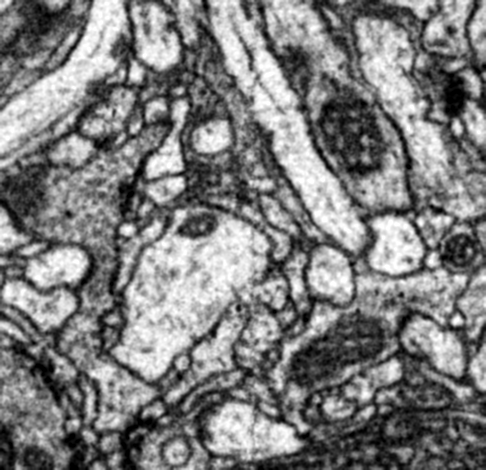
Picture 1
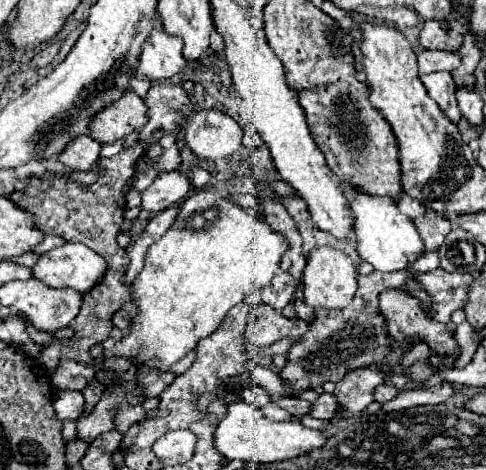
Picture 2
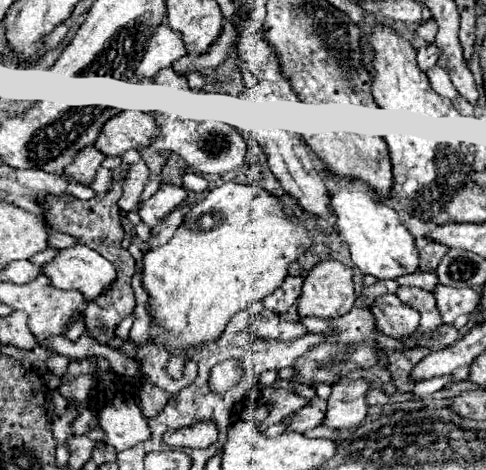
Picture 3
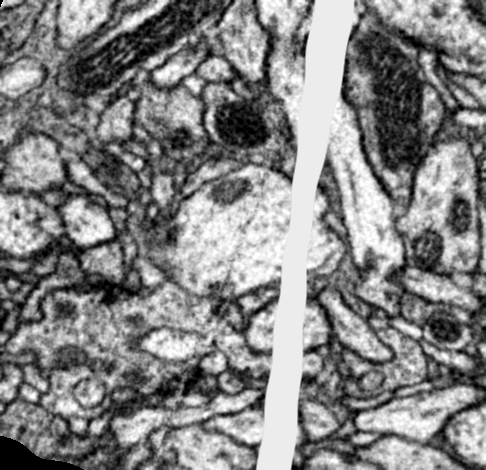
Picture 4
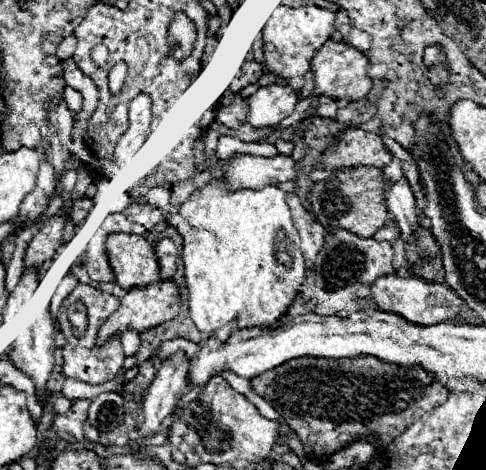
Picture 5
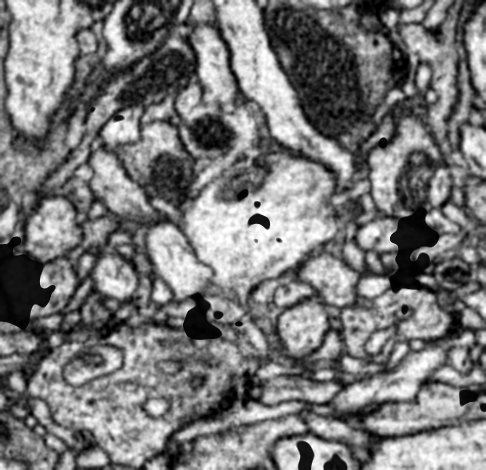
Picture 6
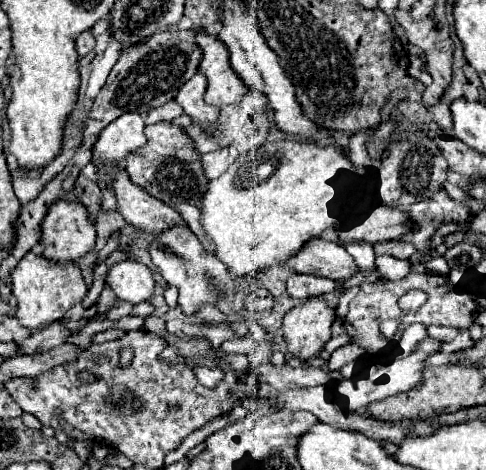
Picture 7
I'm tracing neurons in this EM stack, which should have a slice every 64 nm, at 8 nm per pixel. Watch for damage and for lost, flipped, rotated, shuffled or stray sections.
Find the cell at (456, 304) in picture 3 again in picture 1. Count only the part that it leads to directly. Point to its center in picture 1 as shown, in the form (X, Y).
(339, 343)

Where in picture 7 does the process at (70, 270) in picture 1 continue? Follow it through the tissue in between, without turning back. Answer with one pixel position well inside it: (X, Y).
(132, 281)

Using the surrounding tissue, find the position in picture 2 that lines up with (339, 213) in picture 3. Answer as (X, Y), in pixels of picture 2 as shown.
(340, 200)

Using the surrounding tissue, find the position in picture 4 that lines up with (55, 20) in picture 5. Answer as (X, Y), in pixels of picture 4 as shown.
(62, 443)

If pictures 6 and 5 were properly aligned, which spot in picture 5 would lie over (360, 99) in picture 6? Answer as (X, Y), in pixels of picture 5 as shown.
(298, 408)

